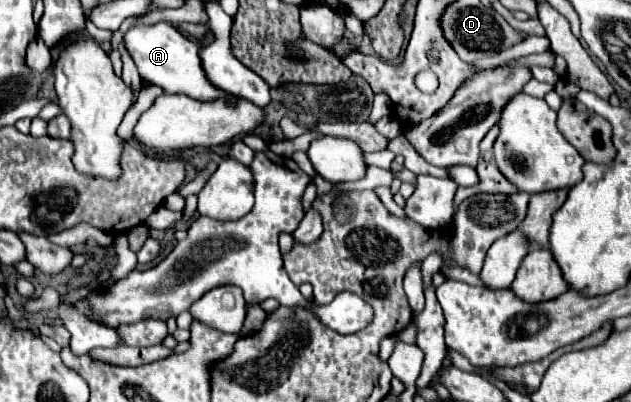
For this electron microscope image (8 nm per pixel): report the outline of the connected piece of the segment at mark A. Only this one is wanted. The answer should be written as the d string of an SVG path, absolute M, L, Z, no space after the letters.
M136 25L136 27L132 27L128 33L126 33L126 37L122 37L124 39L124 47L126 47L126 51L130 53L130 57L132 57L132 61L136 63L136 67L138 67L138 73L140 73L140 77L142 79L148 79L148 81L152 81L152 83L156 83L156 85L160 85L166 93L184 93L184 95L188 95L188 97L192 97L192 99L218 99L220 95L228 95L228 93L220 93L220 91L216 91L214 87L210 87L210 83L208 83L208 79L204 79L204 71L202 71L202 67L200 67L200 57L198 57L198 45L196 43L192 43L192 41L188 41L186 37L182 37L172 25L152 25L152 27L146 27L146 25Z

